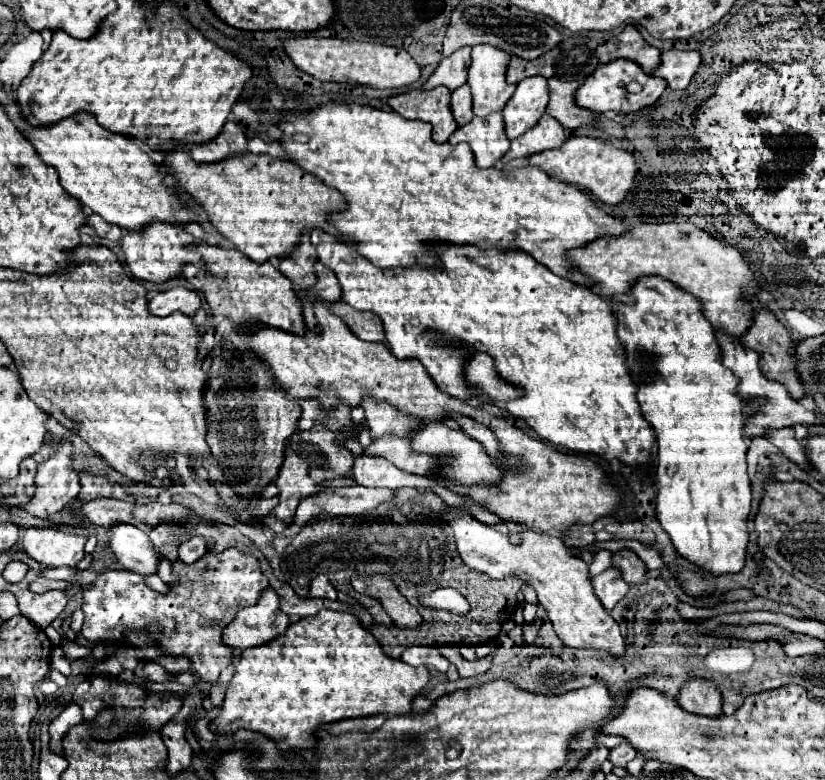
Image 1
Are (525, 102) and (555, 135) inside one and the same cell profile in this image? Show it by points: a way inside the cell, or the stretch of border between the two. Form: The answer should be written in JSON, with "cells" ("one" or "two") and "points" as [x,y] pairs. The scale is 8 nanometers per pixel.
{"cells":"two","points":[[510,140],[523,136],[546,113]]}

